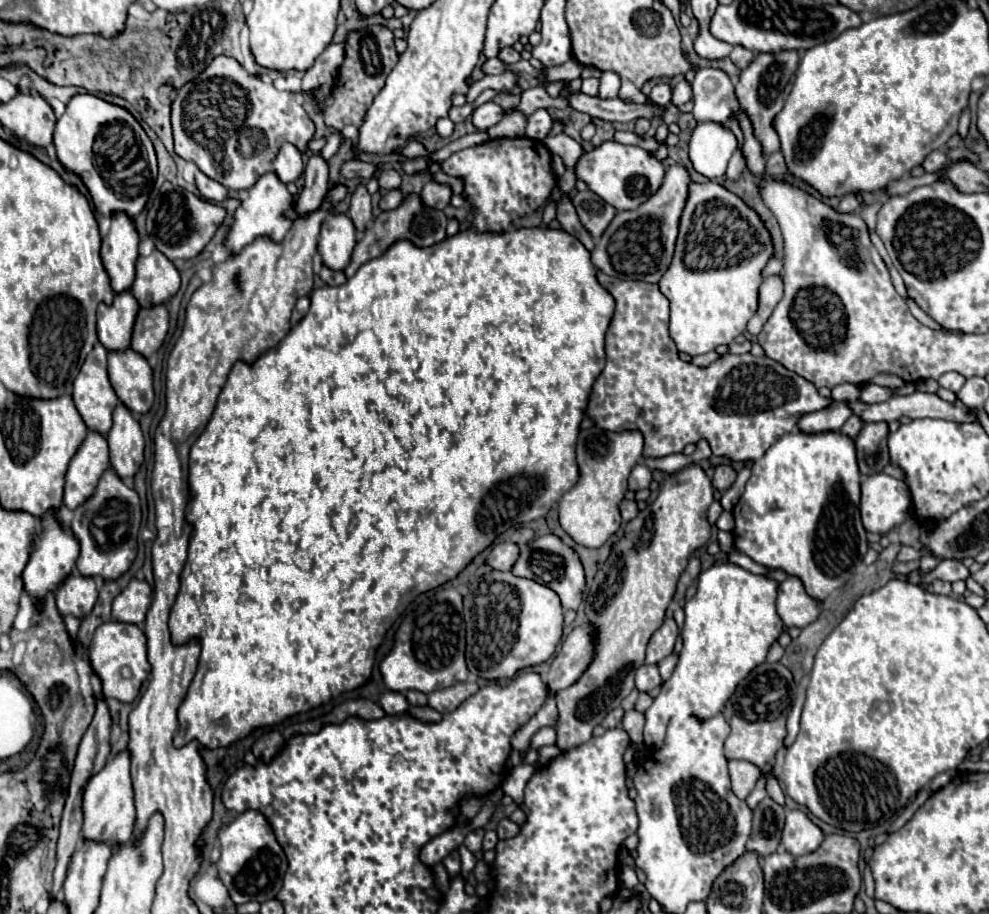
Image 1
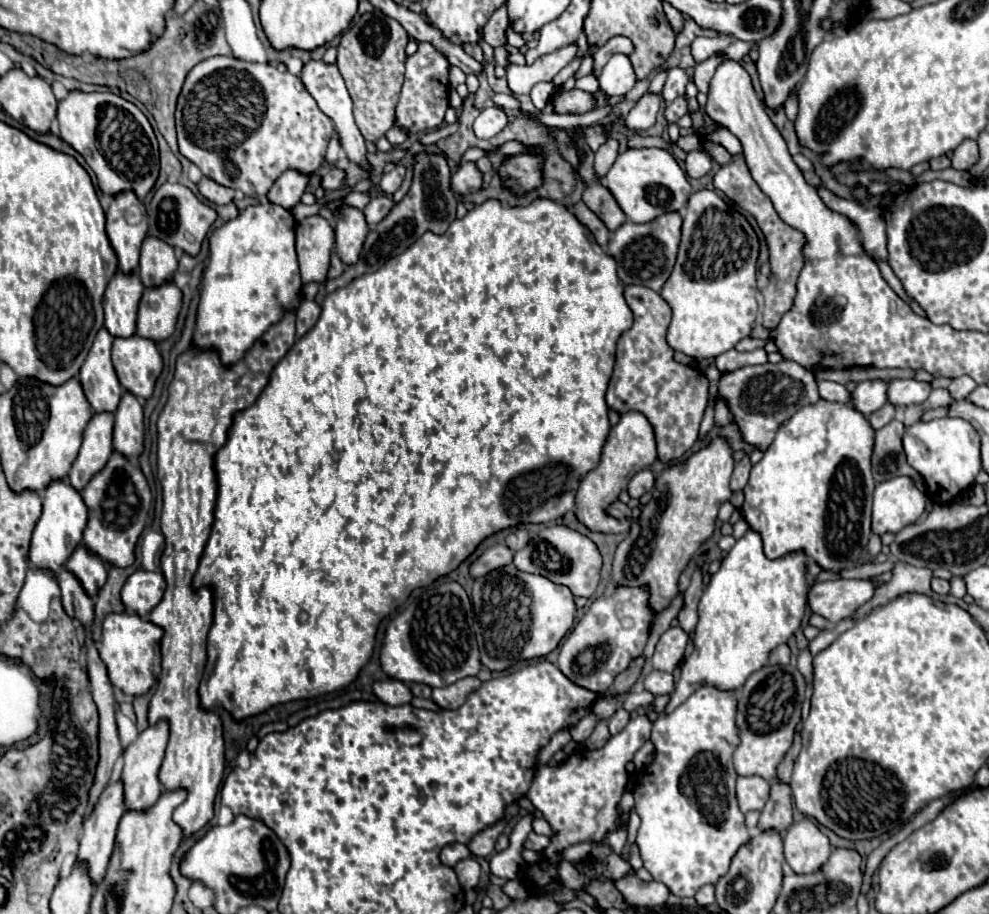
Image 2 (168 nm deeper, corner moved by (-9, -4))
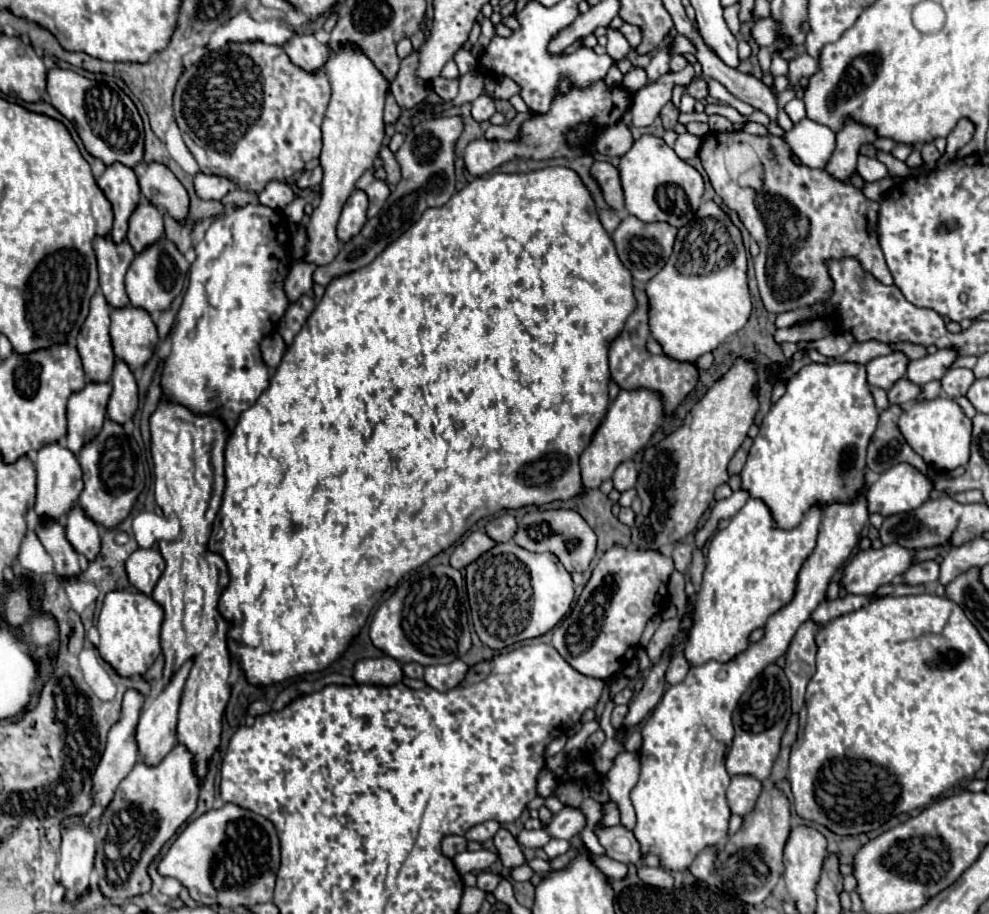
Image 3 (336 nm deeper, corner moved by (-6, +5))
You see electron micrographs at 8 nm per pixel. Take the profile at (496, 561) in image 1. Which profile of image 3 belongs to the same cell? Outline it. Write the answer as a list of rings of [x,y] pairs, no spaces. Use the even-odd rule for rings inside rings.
[[[476,530],[472,532],[462,544],[456,546],[456,550],[452,552],[452,558],[450,558],[450,564],[452,568],[466,568],[468,564],[472,564],[478,556],[482,556],[484,552],[488,552],[490,548],[494,548],[494,540],[490,540],[490,536],[486,536],[486,532],[482,530]]]

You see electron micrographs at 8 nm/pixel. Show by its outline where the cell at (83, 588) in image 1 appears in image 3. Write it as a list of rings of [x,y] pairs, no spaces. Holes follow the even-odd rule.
[[[74,506],[66,516],[64,528],[72,548],[82,554],[88,562],[96,560],[100,548],[100,528],[90,518],[86,518],[78,506]]]

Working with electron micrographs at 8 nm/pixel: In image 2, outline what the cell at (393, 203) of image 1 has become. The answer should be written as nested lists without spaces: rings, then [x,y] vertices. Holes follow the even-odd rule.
[[[373,197],[369,205],[365,207],[365,217],[369,225],[377,225],[391,209],[393,209],[393,199],[391,197]]]

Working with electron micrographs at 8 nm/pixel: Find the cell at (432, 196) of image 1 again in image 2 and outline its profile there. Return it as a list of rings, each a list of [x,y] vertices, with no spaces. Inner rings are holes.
[[[473,161],[463,163],[451,181],[453,191],[459,195],[475,193],[481,189],[481,185],[483,185],[483,173],[477,169],[477,165]]]

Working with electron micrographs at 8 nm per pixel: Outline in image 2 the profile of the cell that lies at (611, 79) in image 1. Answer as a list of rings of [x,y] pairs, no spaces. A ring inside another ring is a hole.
[[[615,53],[601,69],[601,77],[599,77],[601,89],[609,95],[625,95],[635,85],[635,81],[637,77],[633,65],[629,57],[623,53]]]

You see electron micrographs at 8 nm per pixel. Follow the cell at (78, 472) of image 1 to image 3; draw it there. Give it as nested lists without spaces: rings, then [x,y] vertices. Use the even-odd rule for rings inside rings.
[[[86,382],[84,390],[76,392],[68,400],[68,434],[62,440],[74,456],[102,430],[106,420],[106,404],[110,400],[110,384]]]

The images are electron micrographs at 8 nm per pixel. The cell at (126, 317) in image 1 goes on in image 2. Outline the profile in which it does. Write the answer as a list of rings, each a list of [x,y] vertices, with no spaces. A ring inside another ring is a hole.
[[[117,271],[105,293],[103,293],[103,309],[105,309],[105,327],[113,337],[131,337],[135,333],[137,321],[137,305],[143,293],[141,279],[137,271],[121,273]]]

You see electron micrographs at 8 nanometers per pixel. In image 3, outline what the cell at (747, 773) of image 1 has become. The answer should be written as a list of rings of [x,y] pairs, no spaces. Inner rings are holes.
[[[746,774],[732,776],[728,792],[726,792],[732,814],[746,816],[754,808],[760,792],[762,792],[762,782],[756,780],[754,776],[746,776]]]

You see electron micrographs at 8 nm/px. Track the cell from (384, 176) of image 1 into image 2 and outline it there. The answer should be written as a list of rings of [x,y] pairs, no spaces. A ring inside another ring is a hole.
[[[399,163],[399,165],[395,165],[393,171],[389,171],[389,173],[383,175],[383,179],[381,179],[381,189],[383,189],[387,195],[393,195],[393,193],[399,189],[403,177],[405,177],[405,167]]]

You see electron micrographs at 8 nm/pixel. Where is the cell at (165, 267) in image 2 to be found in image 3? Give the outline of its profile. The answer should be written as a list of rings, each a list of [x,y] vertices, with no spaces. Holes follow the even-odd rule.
[[[144,202],[134,210],[128,228],[128,242],[134,252],[142,252],[164,236],[164,220],[158,208]]]

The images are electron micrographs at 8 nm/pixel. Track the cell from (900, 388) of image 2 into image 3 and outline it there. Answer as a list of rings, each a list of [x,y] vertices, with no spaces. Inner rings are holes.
[[[950,348],[936,350],[934,354],[928,354],[920,360],[910,362],[906,368],[906,378],[918,386],[928,384],[930,380],[940,380],[946,374],[946,370],[954,358],[956,356],[954,356],[954,352],[950,352]]]

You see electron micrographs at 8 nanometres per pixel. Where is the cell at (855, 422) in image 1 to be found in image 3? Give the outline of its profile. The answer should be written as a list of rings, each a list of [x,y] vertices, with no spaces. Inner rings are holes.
[[[900,378],[890,390],[888,390],[888,400],[890,404],[904,404],[904,402],[912,402],[920,392],[920,386],[910,384],[906,378]]]

